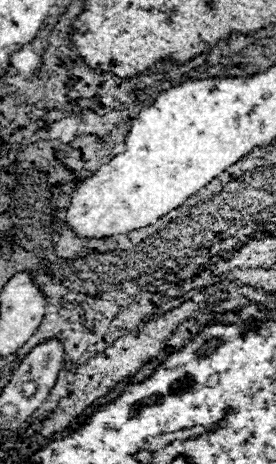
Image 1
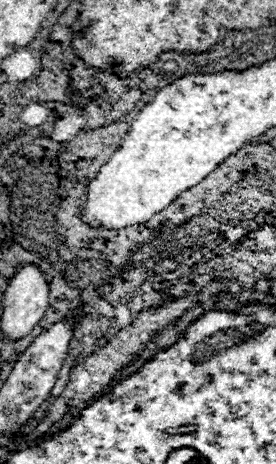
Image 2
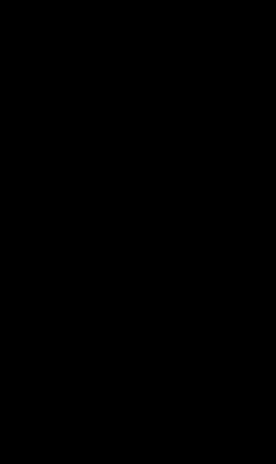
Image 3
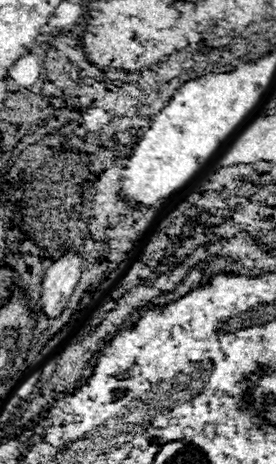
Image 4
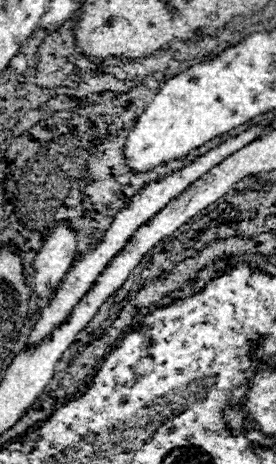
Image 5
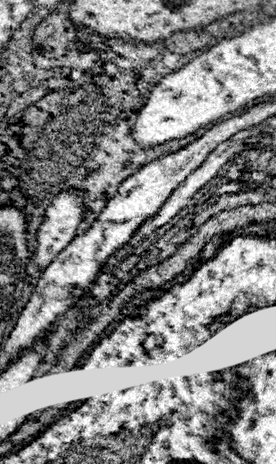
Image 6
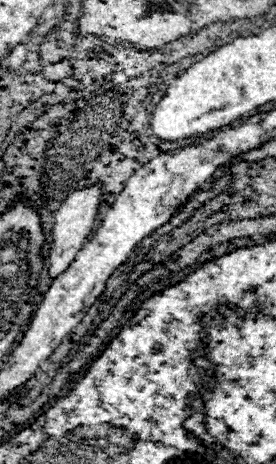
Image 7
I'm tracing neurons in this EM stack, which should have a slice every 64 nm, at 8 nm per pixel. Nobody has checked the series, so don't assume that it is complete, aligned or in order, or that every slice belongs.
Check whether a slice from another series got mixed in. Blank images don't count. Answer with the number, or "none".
none

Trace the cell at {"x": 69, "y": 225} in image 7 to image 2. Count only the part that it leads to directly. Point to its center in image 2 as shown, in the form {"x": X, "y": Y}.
{"x": 27, "y": 296}

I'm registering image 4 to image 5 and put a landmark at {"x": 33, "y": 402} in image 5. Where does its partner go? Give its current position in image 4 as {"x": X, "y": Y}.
{"x": 23, "y": 395}

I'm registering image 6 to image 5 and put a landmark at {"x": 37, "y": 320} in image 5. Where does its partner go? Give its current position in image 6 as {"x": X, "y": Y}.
{"x": 31, "y": 299}

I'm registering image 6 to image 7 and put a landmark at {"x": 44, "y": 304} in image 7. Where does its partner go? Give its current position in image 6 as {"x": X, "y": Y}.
{"x": 38, "y": 283}

